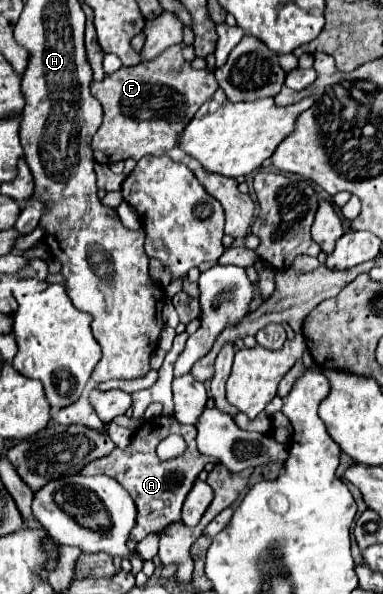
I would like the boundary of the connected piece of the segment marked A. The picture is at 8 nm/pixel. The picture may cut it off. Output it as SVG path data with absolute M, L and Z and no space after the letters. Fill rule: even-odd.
M161 415L155 419L145 419L133 433L131 443L125 449L113 449L107 457L101 457L93 463L89 463L81 475L107 475L113 477L119 485L123 485L129 495L133 497L135 505L137 505L137 523L133 528L130 539L141 541L149 533L161 533L167 525L177 523L181 519L181 507L183 501L187 497L187 493L191 491L193 483L197 481L199 473L203 471L203 467L207 463L219 463L217 459L205 457L199 453L197 445L195 445L195 435L197 429L193 425L181 425L177 423L177 419ZM171 433L181 433L183 439L187 441L187 449L183 455L169 459L169 461L161 461L155 453L155 447L161 443L161 439L165 439ZM135 445L143 445L143 451L137 451Z

